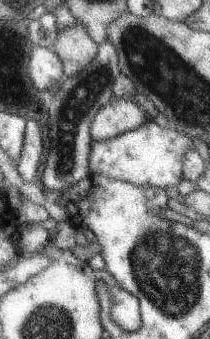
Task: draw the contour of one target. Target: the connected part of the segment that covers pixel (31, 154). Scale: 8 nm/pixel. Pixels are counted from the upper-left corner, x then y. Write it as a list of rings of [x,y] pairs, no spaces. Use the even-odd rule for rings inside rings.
[[[33,118],[27,119],[24,132],[21,152],[17,158],[16,170],[21,180],[26,183],[37,183],[39,164],[41,164],[41,152],[43,152],[43,142],[41,142],[41,130],[39,122]]]

